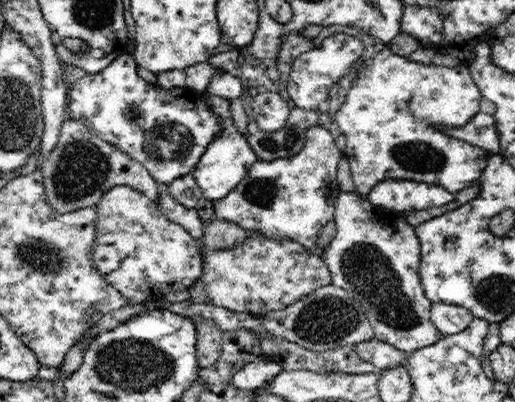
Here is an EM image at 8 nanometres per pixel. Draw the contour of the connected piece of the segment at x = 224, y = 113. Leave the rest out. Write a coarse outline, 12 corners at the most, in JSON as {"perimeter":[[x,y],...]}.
{"perimeter":[[204,91],[226,127],[191,173],[211,202],[223,199],[258,160],[232,123],[227,98]]}

